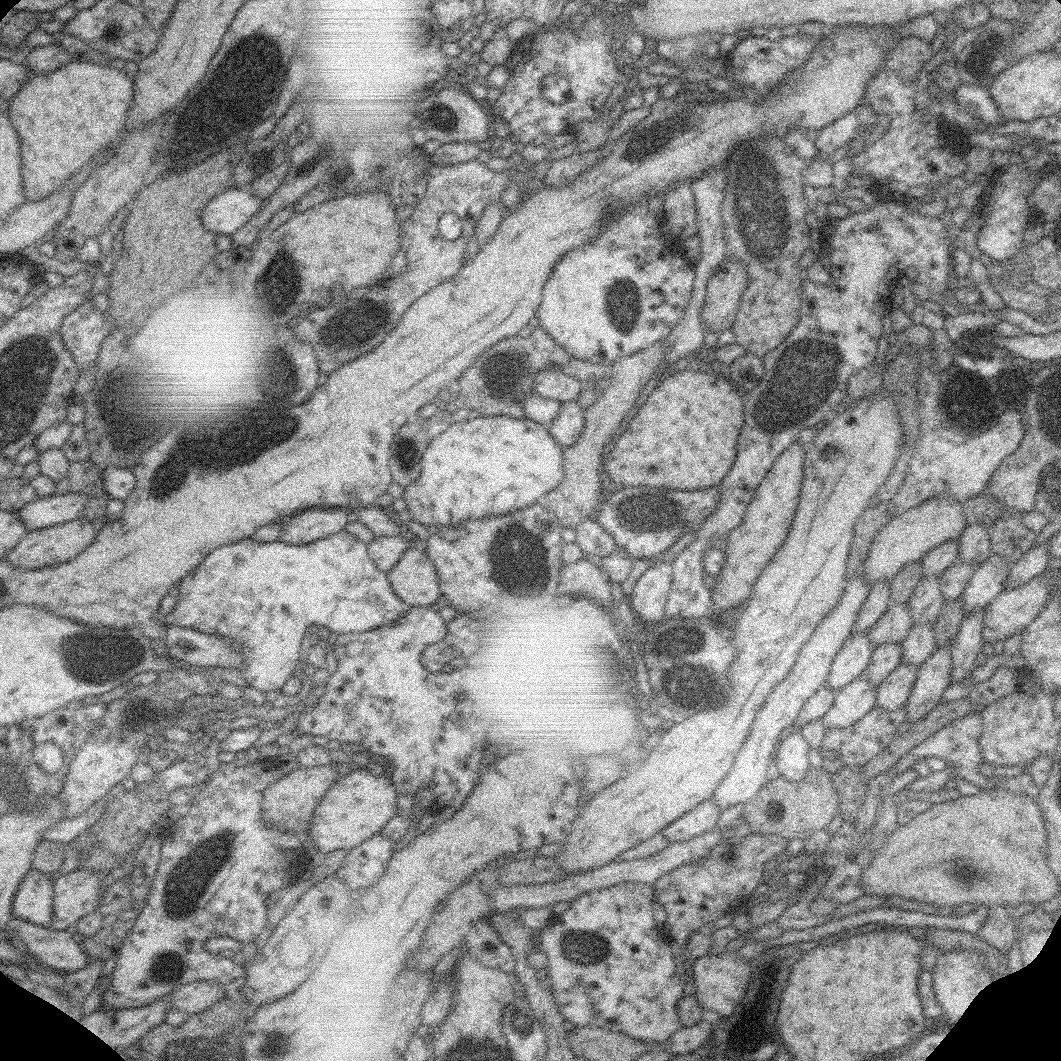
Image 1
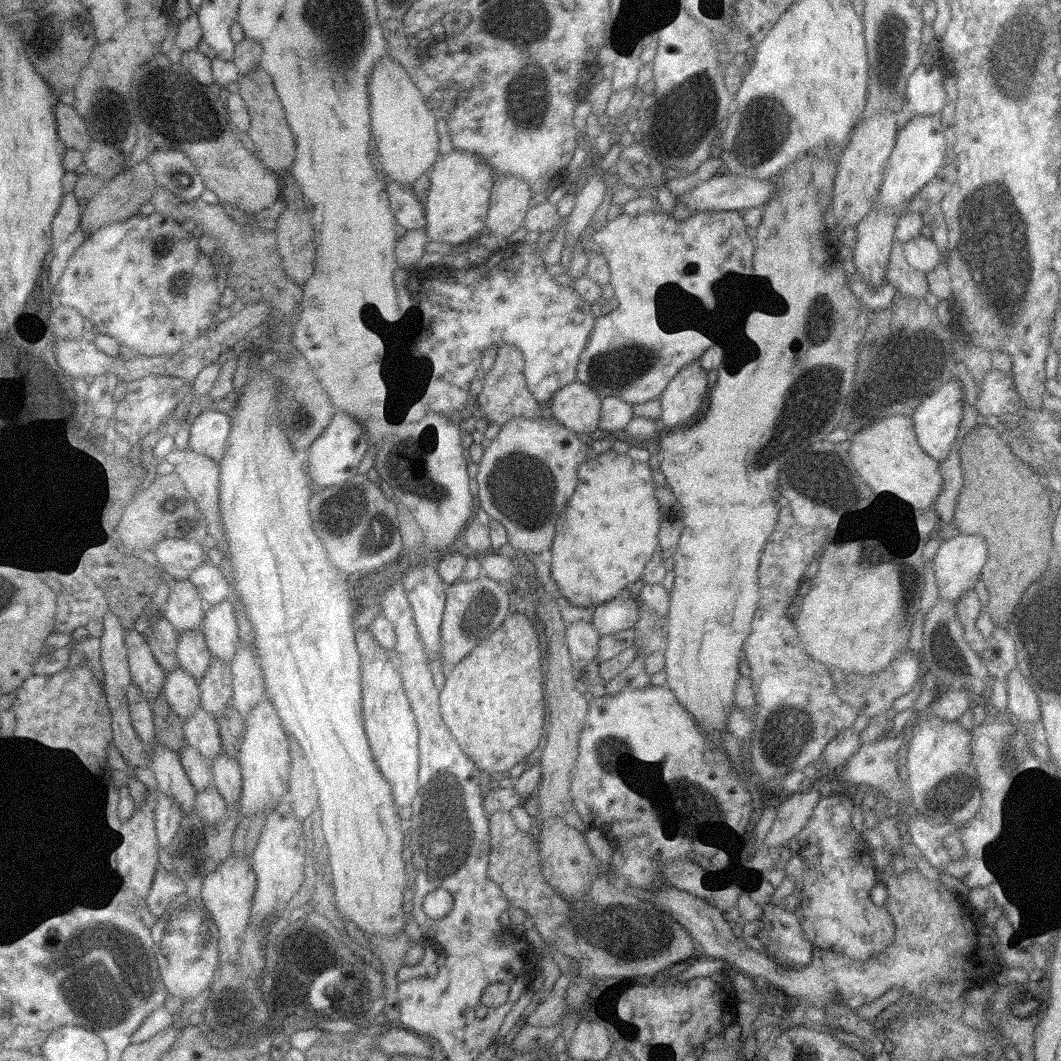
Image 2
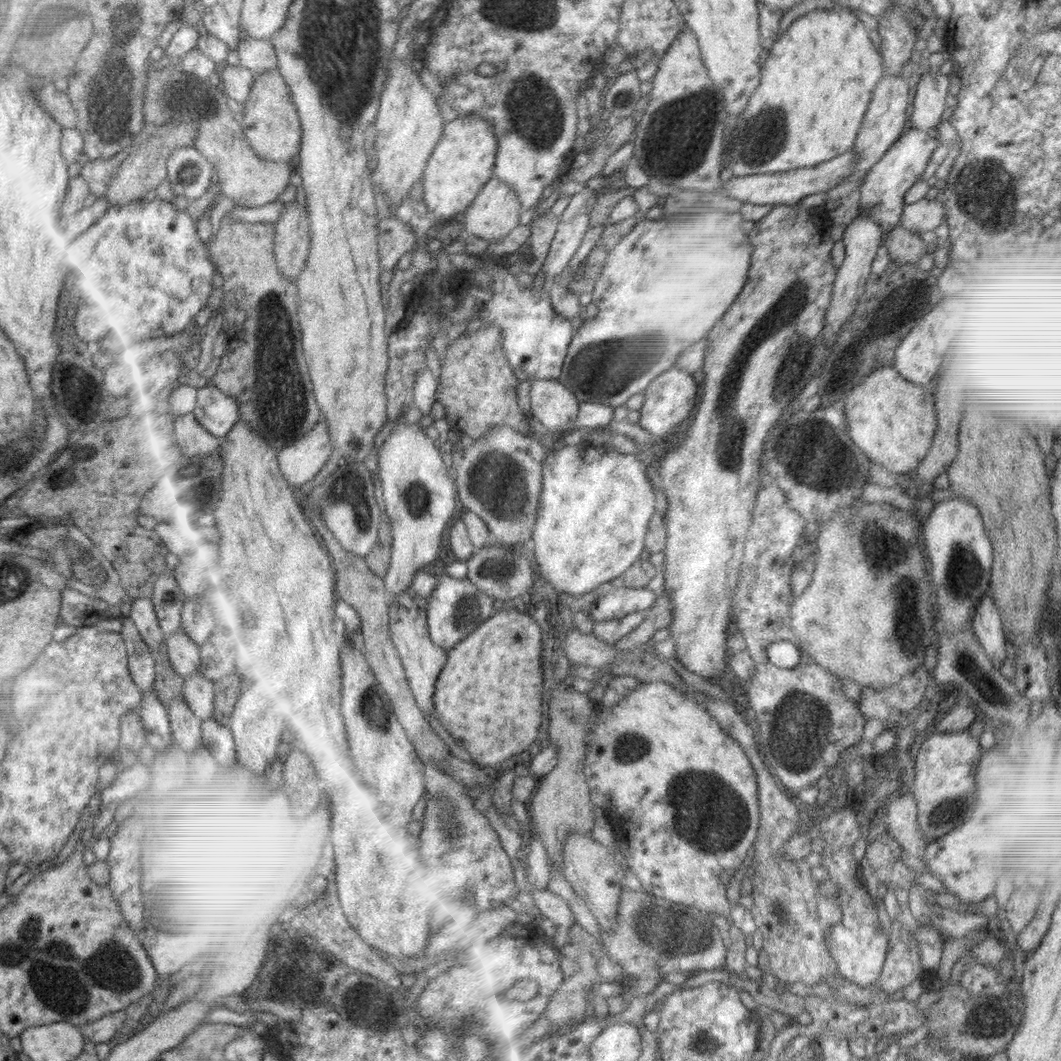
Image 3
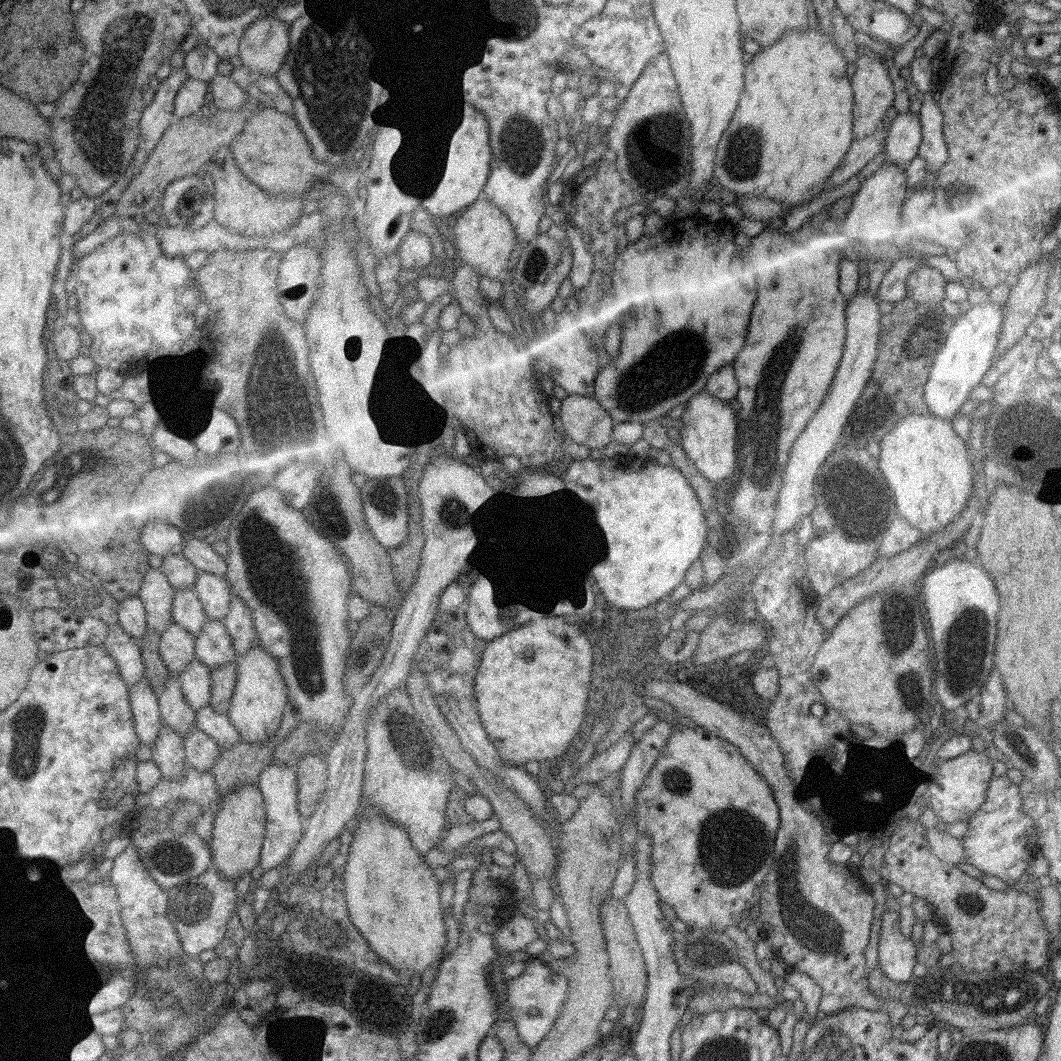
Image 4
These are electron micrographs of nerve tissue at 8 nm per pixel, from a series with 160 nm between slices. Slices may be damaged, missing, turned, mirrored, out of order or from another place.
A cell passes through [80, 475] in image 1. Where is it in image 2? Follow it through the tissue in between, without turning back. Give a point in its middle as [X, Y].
[905, 281]

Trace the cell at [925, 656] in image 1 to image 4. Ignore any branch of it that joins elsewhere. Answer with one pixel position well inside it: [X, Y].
[176, 644]

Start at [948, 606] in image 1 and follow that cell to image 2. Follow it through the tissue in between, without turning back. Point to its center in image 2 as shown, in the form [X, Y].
[169, 727]

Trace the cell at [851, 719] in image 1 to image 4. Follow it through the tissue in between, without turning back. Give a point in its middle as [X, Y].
[181, 574]

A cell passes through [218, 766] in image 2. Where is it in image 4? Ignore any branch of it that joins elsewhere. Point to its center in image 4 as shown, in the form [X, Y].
[216, 725]

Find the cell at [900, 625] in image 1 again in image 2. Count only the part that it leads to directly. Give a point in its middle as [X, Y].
[215, 692]

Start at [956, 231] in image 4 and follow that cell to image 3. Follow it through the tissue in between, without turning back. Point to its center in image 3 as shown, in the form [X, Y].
[922, 216]

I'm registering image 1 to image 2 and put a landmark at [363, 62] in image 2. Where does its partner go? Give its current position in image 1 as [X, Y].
[297, 980]

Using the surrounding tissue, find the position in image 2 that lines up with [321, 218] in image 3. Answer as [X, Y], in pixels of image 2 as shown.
[326, 239]

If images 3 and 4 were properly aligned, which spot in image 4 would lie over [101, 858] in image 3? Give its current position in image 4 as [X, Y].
[110, 863]

